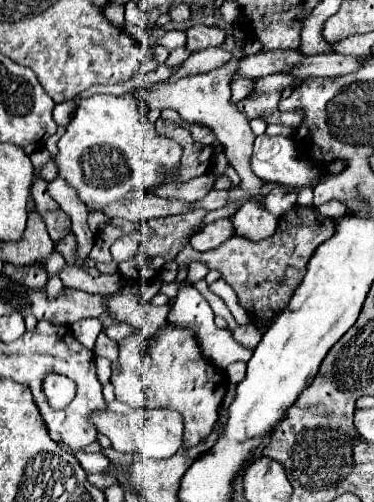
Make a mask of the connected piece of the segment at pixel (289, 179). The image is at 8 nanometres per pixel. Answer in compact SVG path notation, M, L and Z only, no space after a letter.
M257 136L255 138L255 152L251 158L251 168L253 172L263 178L263 182L275 182L275 184L285 184L287 188L315 188L319 180L323 178L323 168L309 160L303 150L297 148L295 140L285 138L285 136Z

